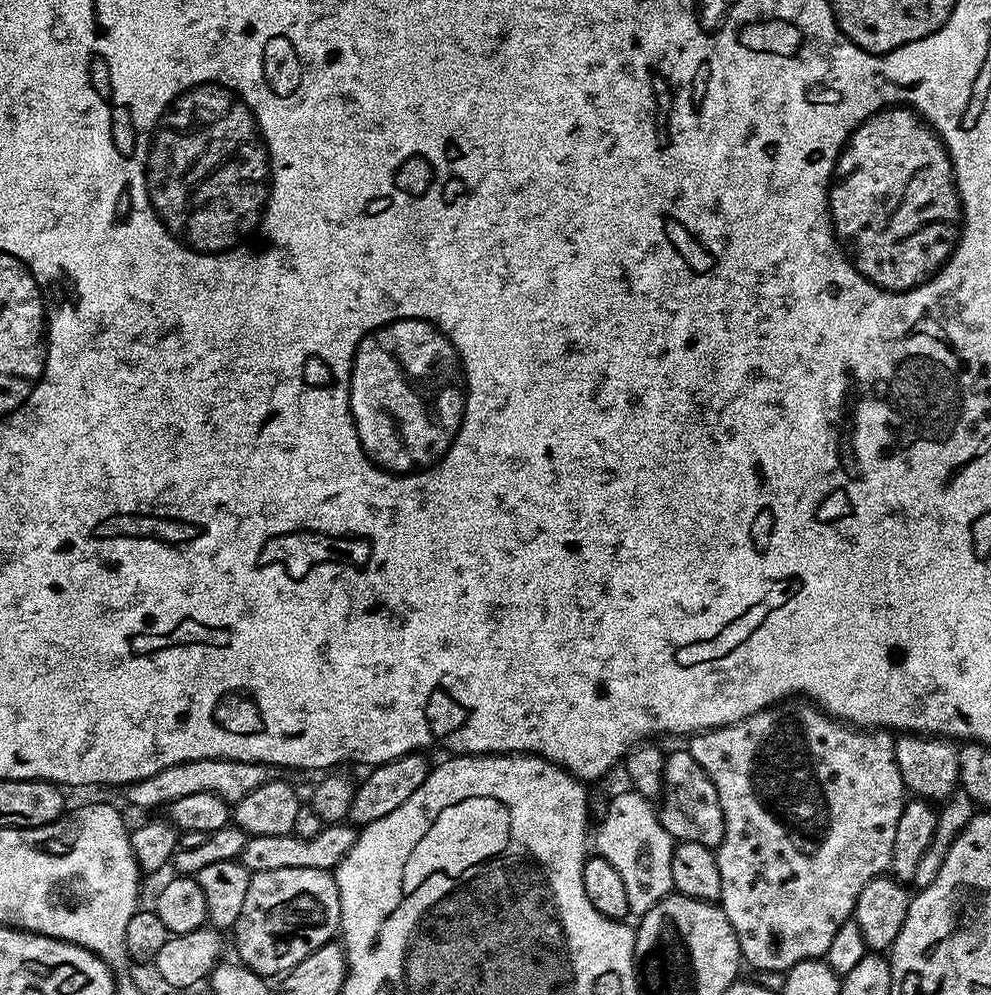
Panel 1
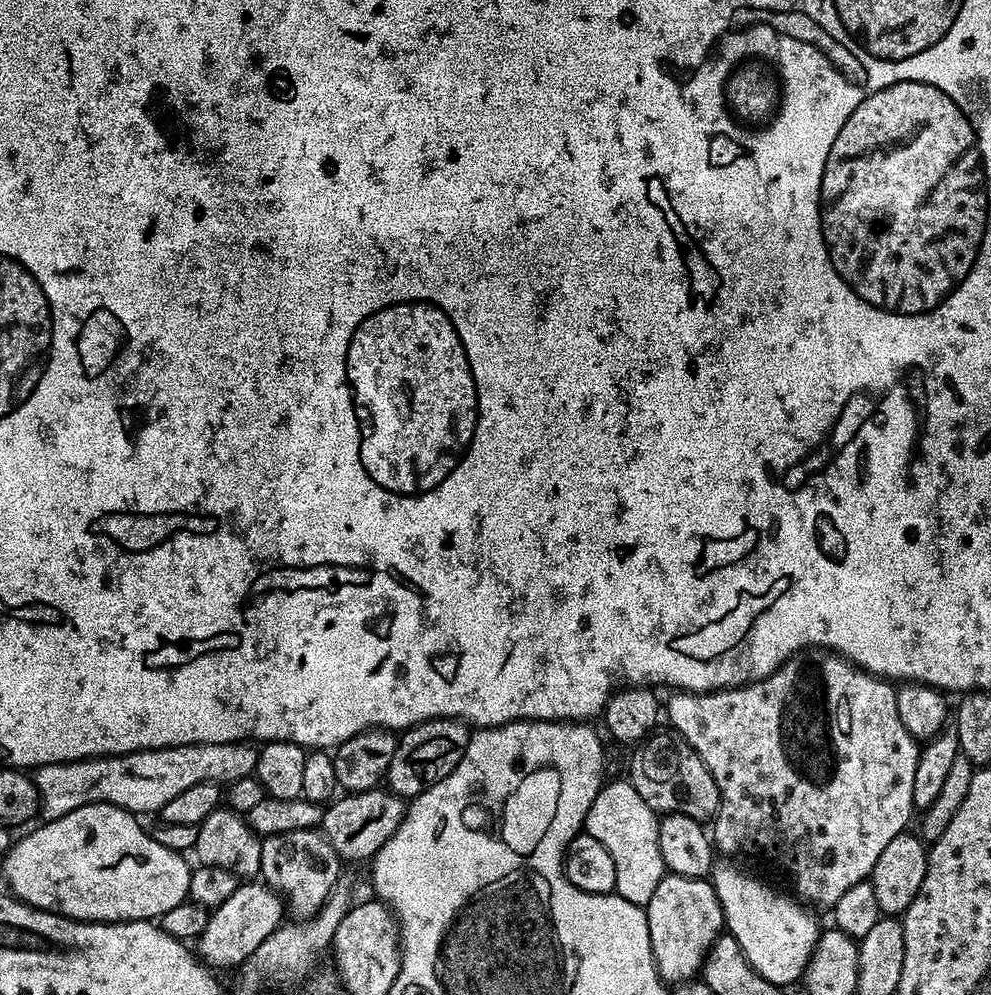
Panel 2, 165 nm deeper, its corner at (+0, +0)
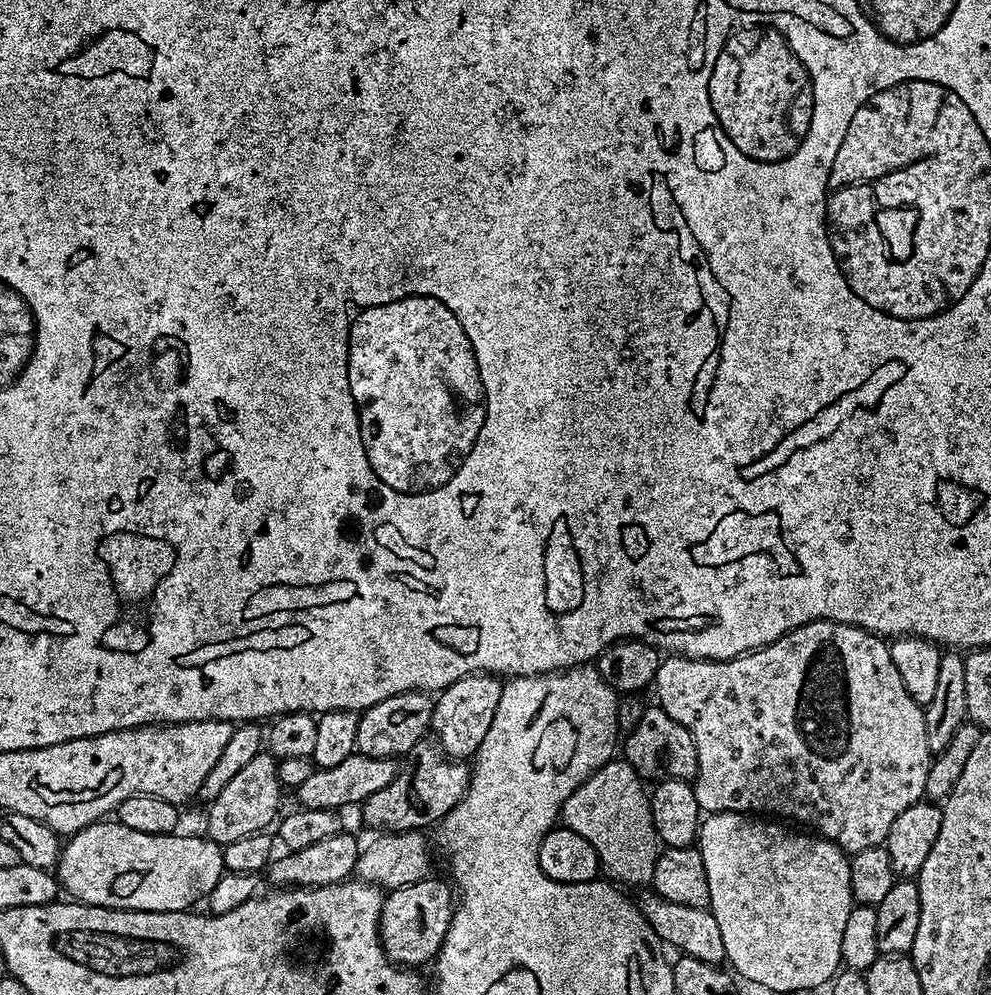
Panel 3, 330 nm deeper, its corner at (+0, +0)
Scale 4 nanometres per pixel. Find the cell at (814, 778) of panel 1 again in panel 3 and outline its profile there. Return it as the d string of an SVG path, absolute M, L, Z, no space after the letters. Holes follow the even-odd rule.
M815 620L801 628L793 628L764 648L735 656L732 660L692 660L689 656L679 654L665 655L656 671L654 689L660 699L657 700L659 707L670 714L674 722L681 724L696 743L698 770L692 789L694 798L698 798L701 813L743 812L759 814L764 818L779 818L784 822L797 820L800 823L797 825L815 830L823 839L831 840L849 854L881 847L888 839L890 826L894 826L894 818L898 818L902 810L925 799L926 774L930 763L924 708L914 702L906 686L902 686L902 674L898 674L898 666L894 666L894 658L890 658L888 646L889 641L885 637L868 632L865 628L833 620Z

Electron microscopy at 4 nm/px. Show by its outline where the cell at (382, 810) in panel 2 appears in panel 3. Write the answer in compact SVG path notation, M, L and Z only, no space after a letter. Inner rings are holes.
M421 742L412 749L407 760L408 765L397 771L394 782L378 790L378 794L370 794L370 798L359 805L361 818L370 827L380 828L381 833L431 829L437 822L446 819L468 789L469 765L445 756L439 747L431 748L428 742Z

